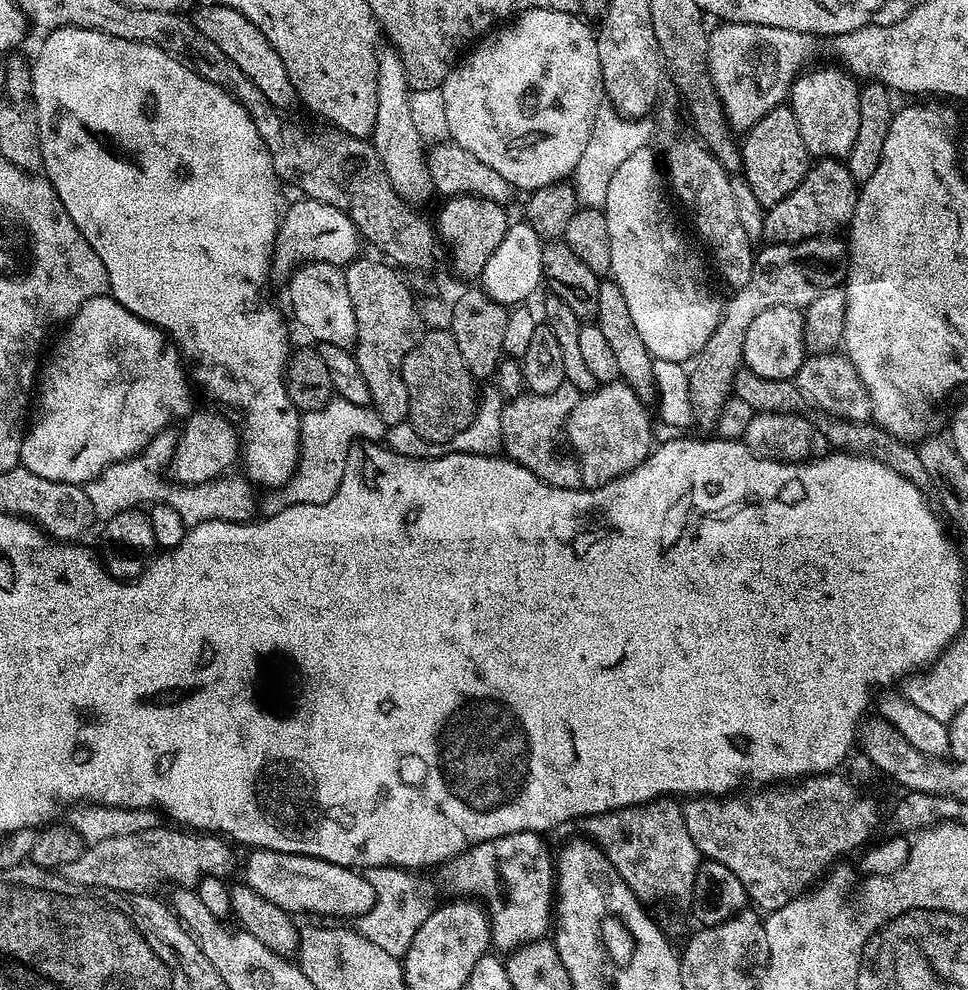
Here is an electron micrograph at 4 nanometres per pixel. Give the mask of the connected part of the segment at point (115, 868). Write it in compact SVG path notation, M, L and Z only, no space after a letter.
M157 826L87 845L80 858L62 868L62 874L70 883L77 884L80 890L109 888L112 892L152 894L163 884L196 886L203 876L224 876L231 870L232 852L228 849L230 844L227 839L216 834L172 828Z

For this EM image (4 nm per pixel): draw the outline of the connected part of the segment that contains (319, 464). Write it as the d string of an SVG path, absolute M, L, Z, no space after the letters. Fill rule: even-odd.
M333 397L333 400L322 408L322 410L305 412L300 419L300 457L296 463L296 469L291 478L281 485L276 491L269 496L269 511L281 512L290 505L324 505L330 501L333 494L336 493L337 487L342 486L347 475L344 470L344 463L347 460L349 449L356 441L377 443L383 441L388 427L380 418L379 414L369 405L346 402L340 397ZM334 414L352 414L352 416L334 416ZM356 414L364 414L364 430L356 430ZM352 418L352 420L346 420ZM348 422L352 422L354 430L350 428Z

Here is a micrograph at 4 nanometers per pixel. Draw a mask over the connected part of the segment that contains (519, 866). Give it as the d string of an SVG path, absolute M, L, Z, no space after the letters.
M519 832L518 834L506 834L502 838L487 840L481 844L475 844L473 848L468 848L462 854L455 856L439 869L440 880L452 891L451 895L456 898L475 898L483 903L488 913L488 923L492 925L492 944L500 947L499 951L504 954L511 953L513 950L522 947L526 943L539 940L545 935L548 923L549 928L554 920L554 852L548 849L548 844L543 835L539 832Z

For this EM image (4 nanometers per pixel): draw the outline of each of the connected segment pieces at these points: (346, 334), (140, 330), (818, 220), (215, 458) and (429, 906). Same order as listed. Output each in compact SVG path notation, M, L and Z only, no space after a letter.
M330 260L301 263L287 277L288 300L292 303L292 312L297 322L316 339L313 341L351 349L356 342L355 318L349 291L346 290L344 271L339 263Z
M111 294L90 297L88 301L81 305L75 316L67 321L64 329L66 330L61 334L60 341L52 348L52 357L49 358L48 365L45 368L43 365L42 371L38 376L38 395L34 400L34 415L31 417L24 433L19 465L26 470L30 470L32 474L38 474L41 478L52 479L54 482L85 486L95 479L100 472L111 466L111 464L120 463L123 460L129 460L139 455L156 435L163 433L167 429L166 426L171 420L178 419L177 421L179 421L181 418L187 417L194 408L194 405L192 405L192 392L194 393L194 388L190 383L189 373L182 363L182 357L171 339L156 325L147 324L140 317L130 314L130 310L126 310L126 306L118 303Z
M819 159L798 186L764 214L763 237L769 243L796 243L814 236L831 235L852 221L858 190L843 161Z
M193 411L183 421L184 429L180 432L180 441L170 452L171 479L180 486L199 486L209 480L219 479L229 471L232 463L237 463L242 452L242 440L238 428L231 424L225 413Z
M392 865L372 868L370 870L370 879L375 888L375 904L368 913L359 916L354 922L355 931L366 937L368 941L374 942L376 946L381 947L382 950L396 959L401 959L406 950L409 949L414 934L418 932L419 926L422 926L422 923L426 922L426 918L429 917L436 902L433 898L436 894L435 888L418 876L421 875Z

